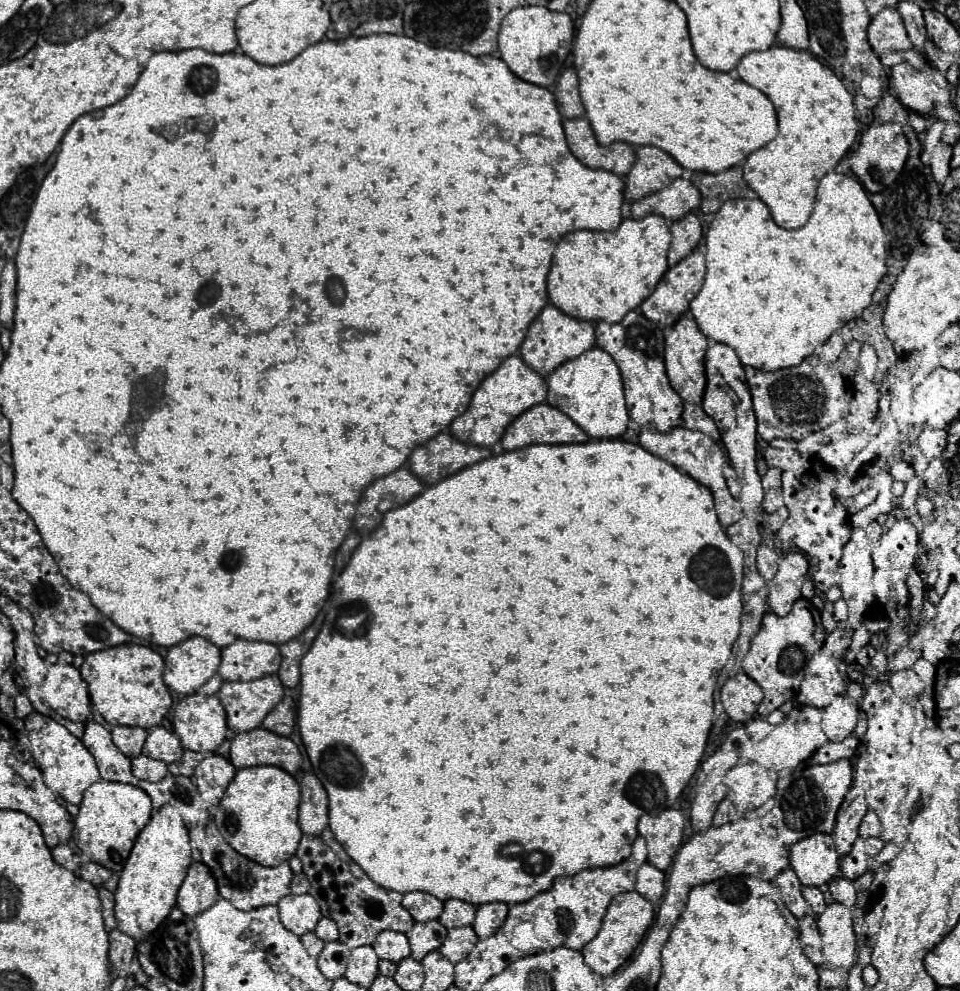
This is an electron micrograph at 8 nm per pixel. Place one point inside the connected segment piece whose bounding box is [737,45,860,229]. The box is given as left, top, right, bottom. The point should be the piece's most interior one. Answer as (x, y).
(813, 106)

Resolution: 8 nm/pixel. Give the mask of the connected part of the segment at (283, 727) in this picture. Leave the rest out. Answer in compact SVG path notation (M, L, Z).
M285 697L265 719L263 727L279 733L279 735L289 735L295 723L295 701L291 697Z

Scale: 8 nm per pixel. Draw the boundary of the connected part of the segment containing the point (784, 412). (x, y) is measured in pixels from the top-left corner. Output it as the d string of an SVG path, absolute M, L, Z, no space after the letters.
M809 355L803 359L803 363L779 371L761 371L755 367L747 367L747 385L765 389L775 405L775 415L779 419L781 433L775 431L773 435L763 435L765 441L771 441L775 437L785 437L787 429L793 429L791 439L799 441L801 433L819 431L821 425L829 425L849 415L849 405L851 405L849 391L853 389L853 385L845 377L845 367L841 359L837 359L835 363L821 363L817 355Z

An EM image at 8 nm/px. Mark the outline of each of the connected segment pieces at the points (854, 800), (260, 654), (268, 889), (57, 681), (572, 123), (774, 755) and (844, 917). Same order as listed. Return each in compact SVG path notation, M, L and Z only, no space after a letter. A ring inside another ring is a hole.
M853 785L839 809L839 815L837 815L837 825L835 825L835 831L833 831L833 839L835 839L835 845L837 845L837 851L841 855L847 855L853 847L853 841L855 837L859 835L859 825L861 825L861 819L867 815L869 811L869 805L867 805L867 799L865 799L865 791L857 785Z
M237 639L223 649L223 661L219 675L225 681L249 681L259 679L281 667L279 647L267 641Z
M207 835L199 851L201 851L201 861L205 863L205 867L209 867L209 871L213 871L213 877L217 879L219 897L229 901L237 909L249 911L263 905L275 905L279 903L281 897L289 893L289 883L293 873L287 863L281 863L277 867L265 867L261 863L253 863L251 859L245 859L245 855L229 847L229 843L225 843L217 835Z
M51 665L43 683L39 685L41 695L49 707L71 721L87 721L91 713L91 701L87 683L73 665Z
M577 117L577 119L563 119L563 129L567 135L567 143L571 153L585 163L587 167L597 167L597 169L607 169L615 171L615 145L601 147L593 135L591 123L587 117Z
M797 705L795 709L791 709L791 713L785 717L783 723L775 725L773 731L763 741L755 743L757 763L771 771L781 771L785 767L797 767L801 761L807 761L813 755L813 751L827 741L821 729L821 715L823 709L809 705Z
M831 903L823 915L819 915L817 919L819 931L821 931L821 939L823 939L823 957L827 961L827 965L833 971L847 971L856 964L857 944L853 928L853 915L851 909L841 905L841 903Z

